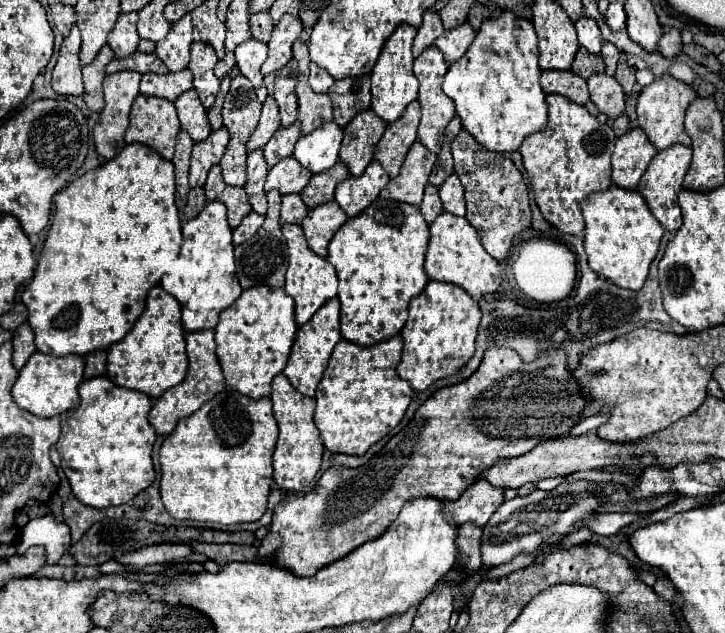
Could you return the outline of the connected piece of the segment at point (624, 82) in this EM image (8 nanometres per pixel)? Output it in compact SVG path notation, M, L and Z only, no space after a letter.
M620 63L618 69L616 69L616 75L614 75L614 77L616 77L616 81L622 85L624 93L630 95L630 93L632 93L632 87L634 87L634 83L636 83L634 69L632 69L630 65L626 65L626 63Z

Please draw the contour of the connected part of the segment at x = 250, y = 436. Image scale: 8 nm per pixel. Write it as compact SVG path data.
M226 389L214 399L204 403L194 415L182 419L174 433L164 441L160 449L162 481L160 493L168 513L174 519L216 521L224 525L258 521L268 503L272 485L272 453L278 439L276 419L272 415L272 401L268 397L254 401L238 391Z

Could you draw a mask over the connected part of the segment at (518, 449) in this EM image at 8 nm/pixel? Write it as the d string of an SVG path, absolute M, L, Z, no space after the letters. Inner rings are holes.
M492 345L484 351L482 363L474 375L462 383L438 389L426 403L420 405L414 419L366 465L356 469L332 465L324 471L320 483L316 483L308 495L284 497L274 509L268 535L262 539L258 555L262 561L288 569L298 577L310 577L320 567L334 563L366 541L380 537L398 517L406 501L416 497L454 501L470 483L478 479L482 471L490 469L494 463L520 457L532 451L540 441L568 435L570 429L582 421L586 403L588 399L580 393L580 385L574 381L572 371L568 369L566 351L548 349L538 353L534 361L524 363L512 347Z

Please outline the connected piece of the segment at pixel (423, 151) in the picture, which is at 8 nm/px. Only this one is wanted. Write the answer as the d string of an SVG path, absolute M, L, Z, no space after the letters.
M416 141L406 155L400 175L380 191L380 197L418 207L422 203L422 193L424 187L428 185L428 177L434 169L434 163L436 163L436 155L430 153L420 141Z

